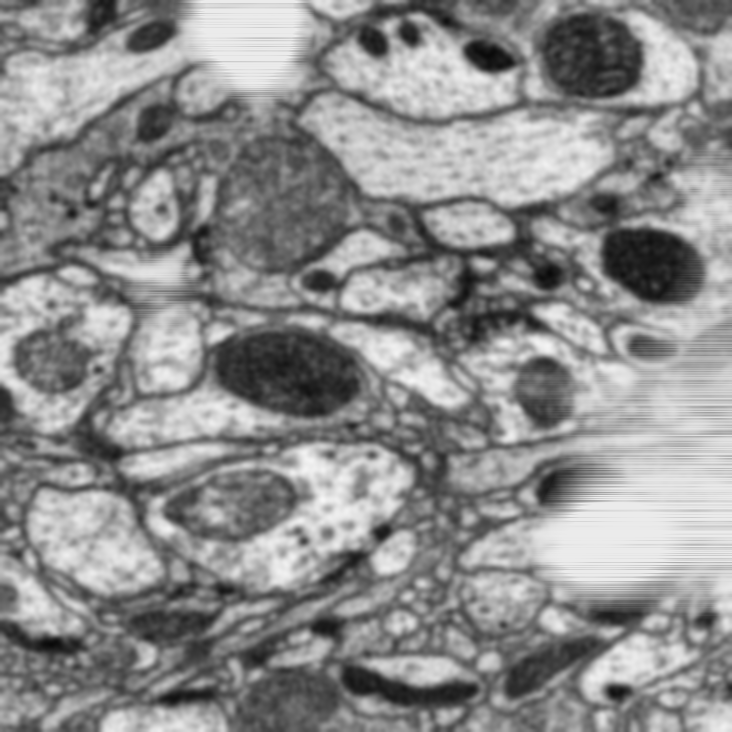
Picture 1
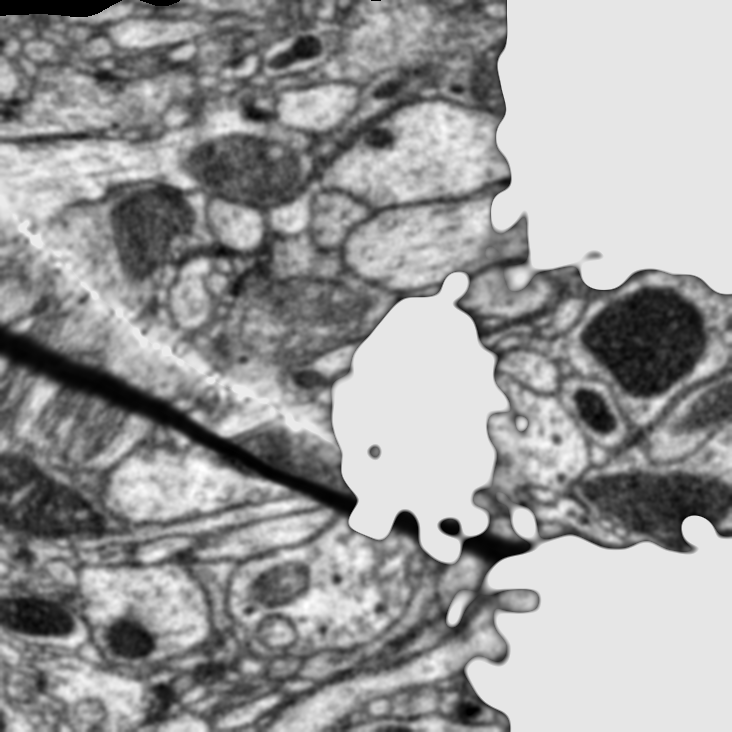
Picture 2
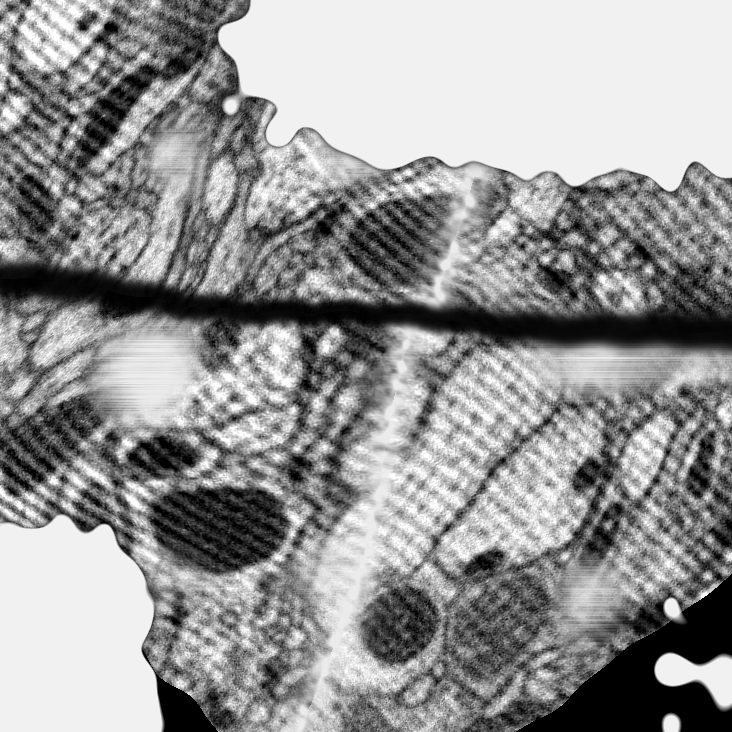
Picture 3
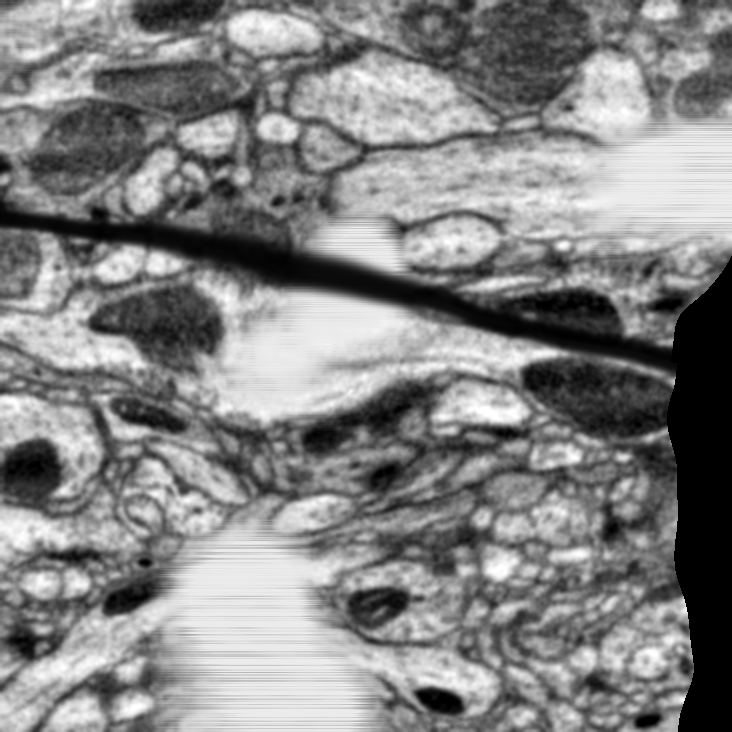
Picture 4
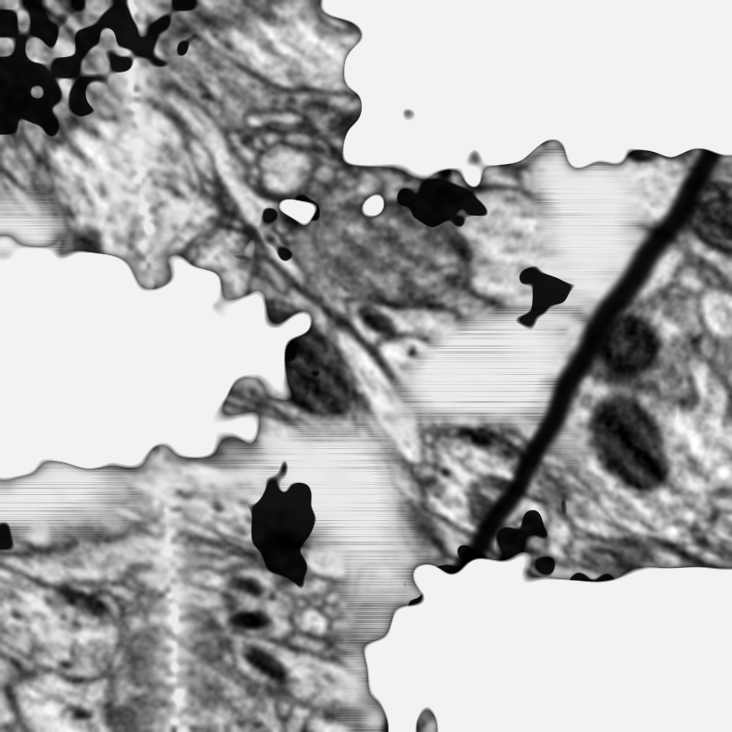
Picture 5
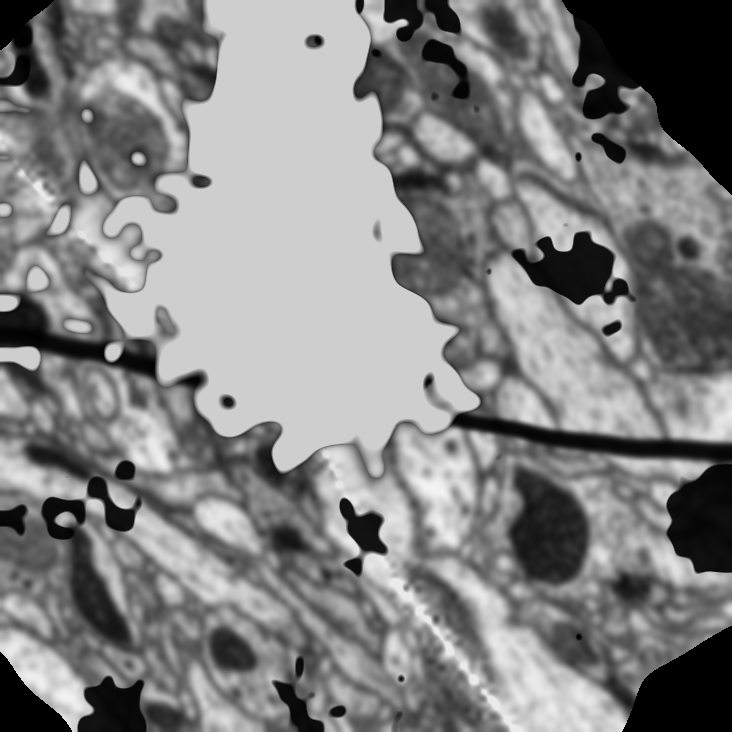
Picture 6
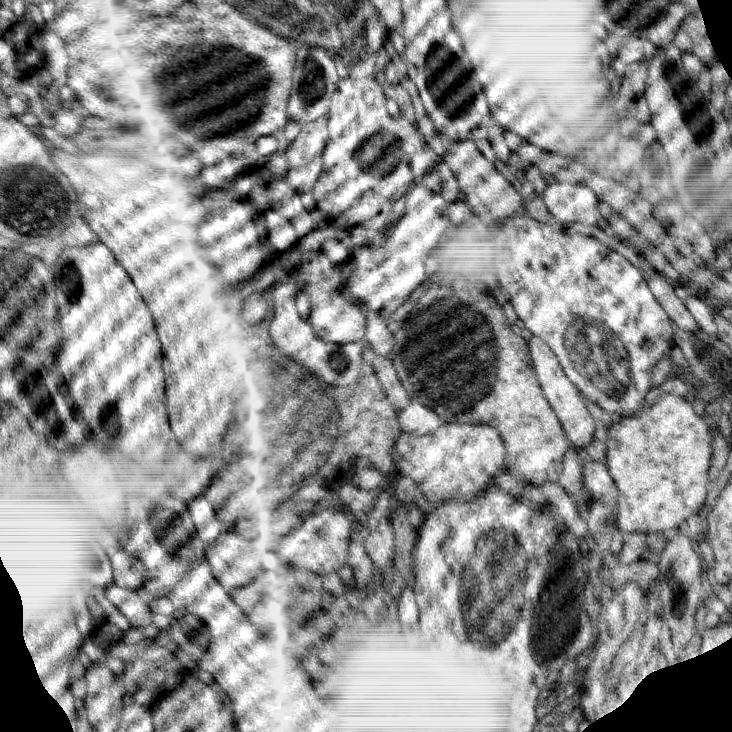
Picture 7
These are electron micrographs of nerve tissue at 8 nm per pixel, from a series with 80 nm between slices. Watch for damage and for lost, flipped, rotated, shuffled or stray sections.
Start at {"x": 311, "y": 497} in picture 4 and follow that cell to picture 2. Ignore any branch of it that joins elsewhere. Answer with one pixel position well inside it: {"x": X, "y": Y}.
{"x": 462, "y": 572}

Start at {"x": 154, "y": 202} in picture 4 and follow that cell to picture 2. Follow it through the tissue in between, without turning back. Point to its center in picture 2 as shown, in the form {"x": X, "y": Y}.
{"x": 191, "y": 304}

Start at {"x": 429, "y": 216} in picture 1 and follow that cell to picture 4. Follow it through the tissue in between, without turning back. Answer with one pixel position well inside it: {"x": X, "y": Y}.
{"x": 460, "y": 242}

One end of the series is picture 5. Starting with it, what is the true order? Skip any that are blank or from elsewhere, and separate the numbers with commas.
5, 1, 7, 3, 2, 6, 4

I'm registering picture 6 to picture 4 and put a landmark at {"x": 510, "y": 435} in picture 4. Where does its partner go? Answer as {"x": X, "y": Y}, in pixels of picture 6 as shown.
{"x": 375, "y": 609}

